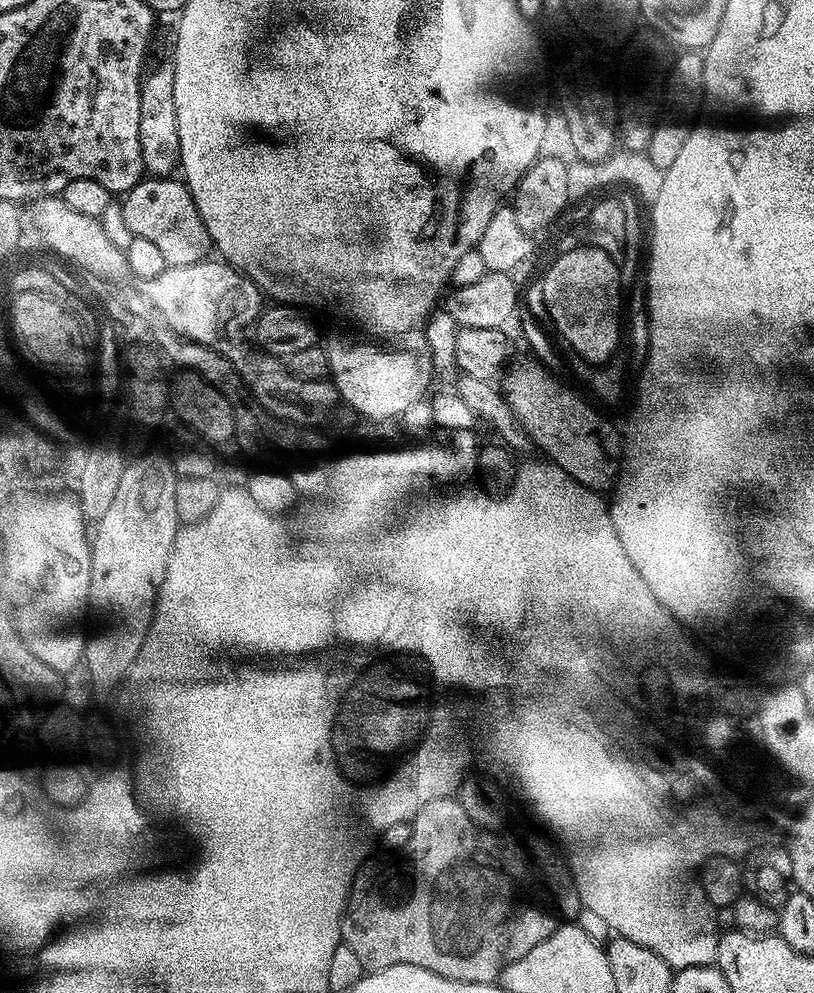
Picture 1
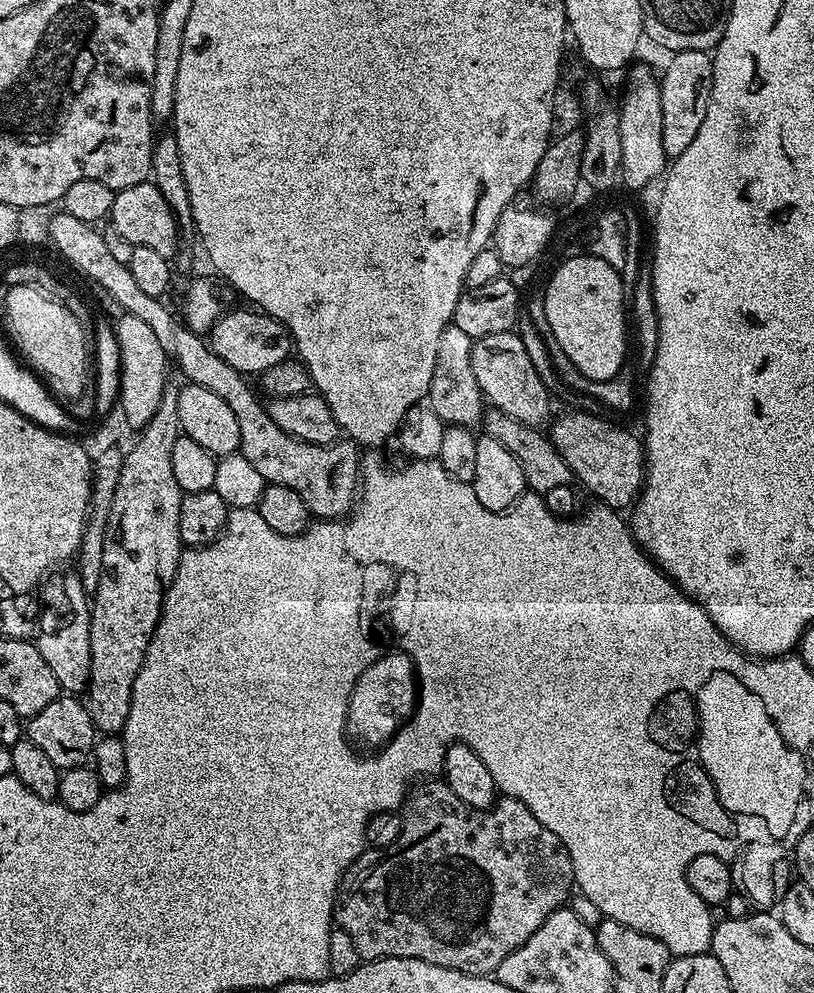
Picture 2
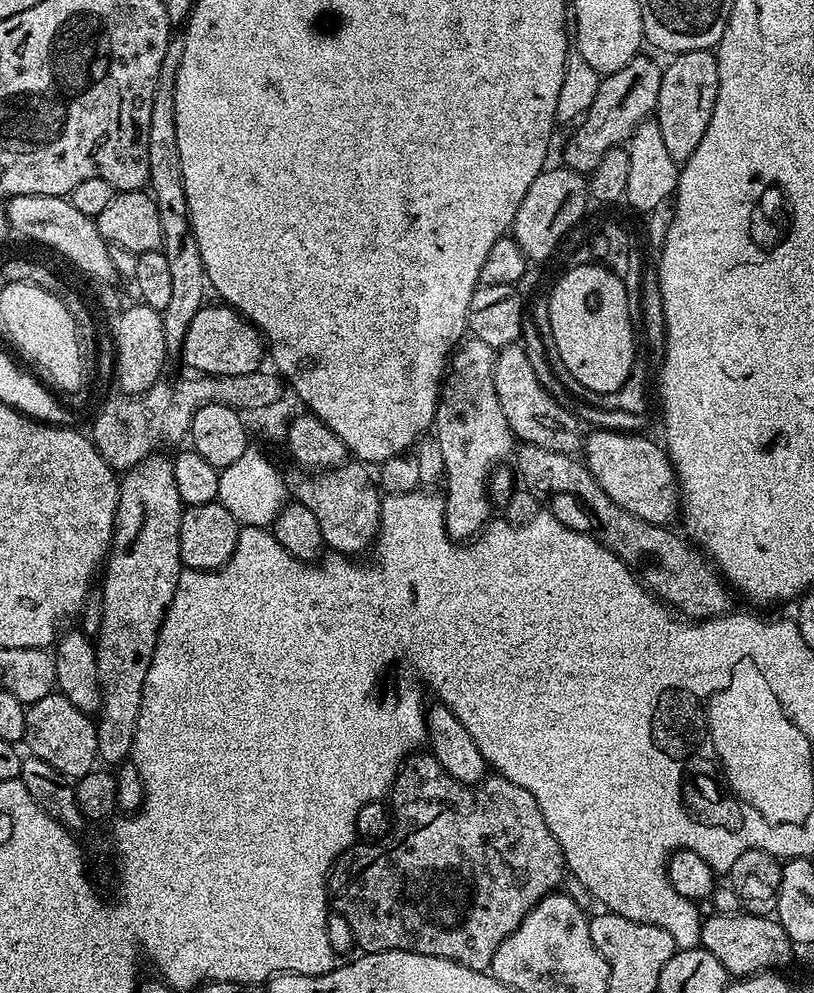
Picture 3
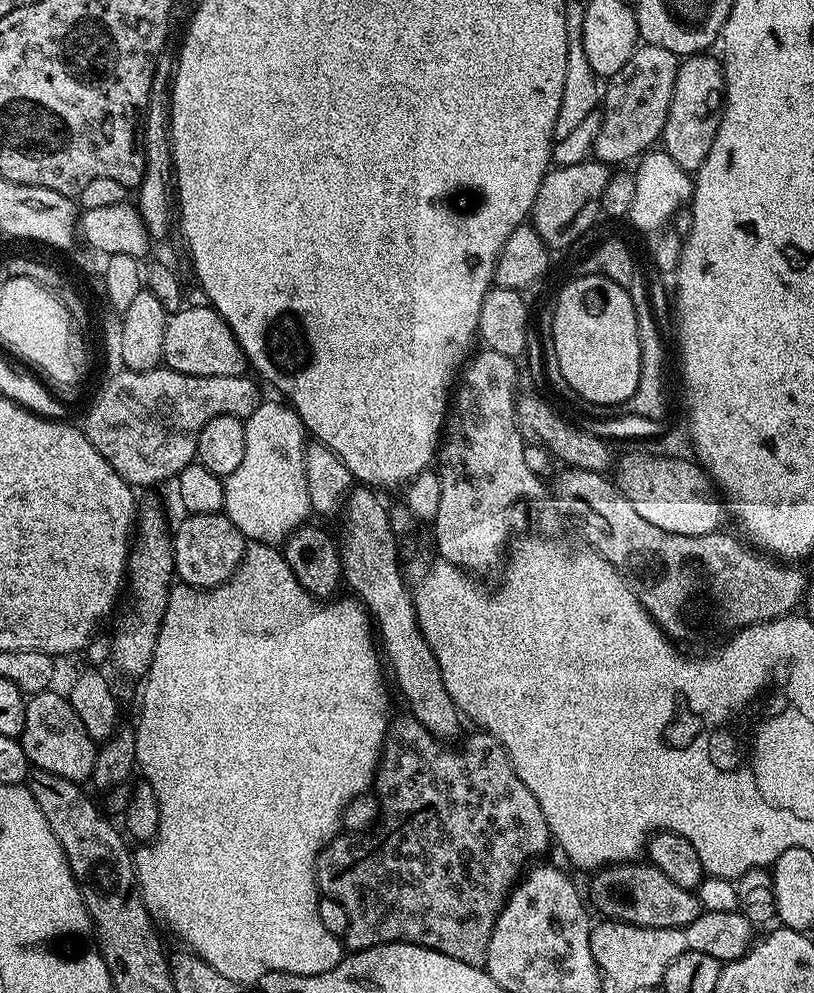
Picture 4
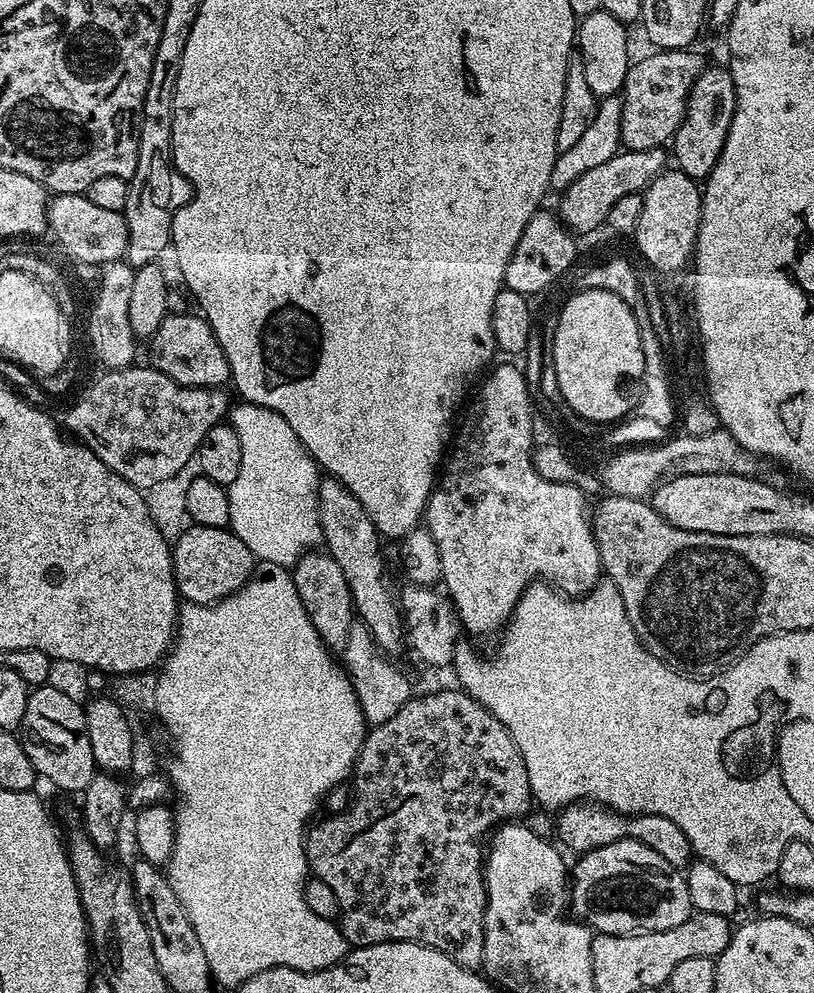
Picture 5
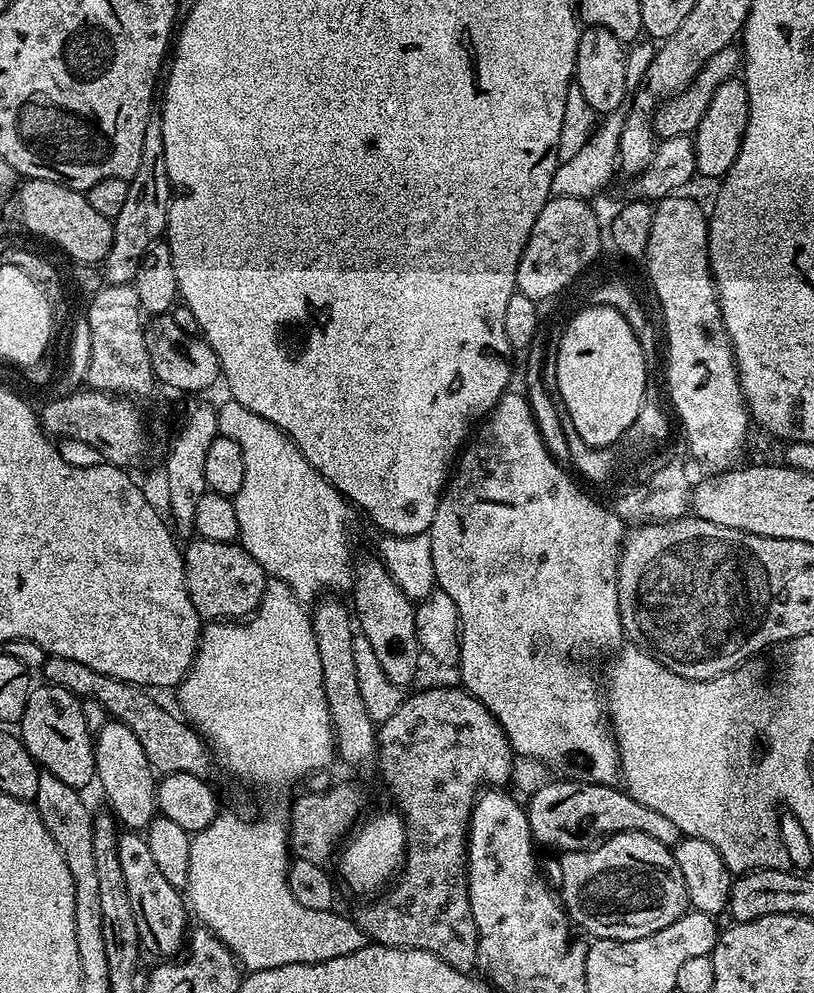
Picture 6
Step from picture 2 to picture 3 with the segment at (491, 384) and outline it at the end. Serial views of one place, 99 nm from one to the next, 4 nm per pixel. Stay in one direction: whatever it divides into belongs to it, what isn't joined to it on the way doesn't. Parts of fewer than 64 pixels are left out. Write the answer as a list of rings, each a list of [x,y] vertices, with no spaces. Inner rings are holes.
[[[505,347],[496,352],[494,390],[498,390],[498,403],[502,406],[502,414],[506,414],[506,422],[517,441],[542,446],[555,452],[576,454],[581,451],[581,421],[579,419],[576,421],[559,404],[560,400],[555,395],[547,393],[542,388],[542,383],[538,382],[523,347]]]

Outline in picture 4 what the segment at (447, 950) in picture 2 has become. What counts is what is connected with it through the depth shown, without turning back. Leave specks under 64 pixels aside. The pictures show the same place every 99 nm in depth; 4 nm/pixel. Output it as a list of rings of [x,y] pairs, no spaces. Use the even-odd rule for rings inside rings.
[[[405,718],[397,728],[395,725],[388,733],[386,747],[382,753],[382,770],[377,771],[374,781],[374,792],[380,802],[381,817],[378,828],[379,831],[384,831],[384,837],[375,844],[374,841],[368,840],[372,838],[365,838],[360,834],[340,834],[328,847],[320,851],[320,857],[316,860],[316,883],[324,896],[334,898],[334,902],[340,903],[346,909],[348,929],[342,940],[349,949],[373,948],[379,944],[417,944],[446,954],[458,962],[487,965],[488,947],[498,914],[504,909],[508,895],[525,875],[526,869],[540,858],[535,856],[542,855],[548,844],[553,843],[553,839],[552,831],[546,826],[546,814],[542,814],[542,806],[538,806],[538,798],[534,798],[534,794],[526,790],[526,782],[518,778],[510,754],[504,749],[502,742],[498,742],[496,736],[491,736],[483,730],[473,733],[473,736],[463,737],[465,740],[461,748],[452,748],[456,746],[430,734],[430,730],[426,730],[426,726],[422,726],[417,720]]]

